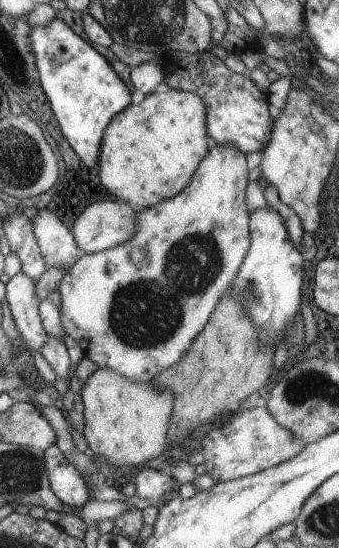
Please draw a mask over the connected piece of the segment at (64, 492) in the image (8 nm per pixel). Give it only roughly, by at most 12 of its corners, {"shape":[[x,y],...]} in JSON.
{"shape":[[51,445],[44,452],[50,487],[71,511],[90,501],[83,476]]}

